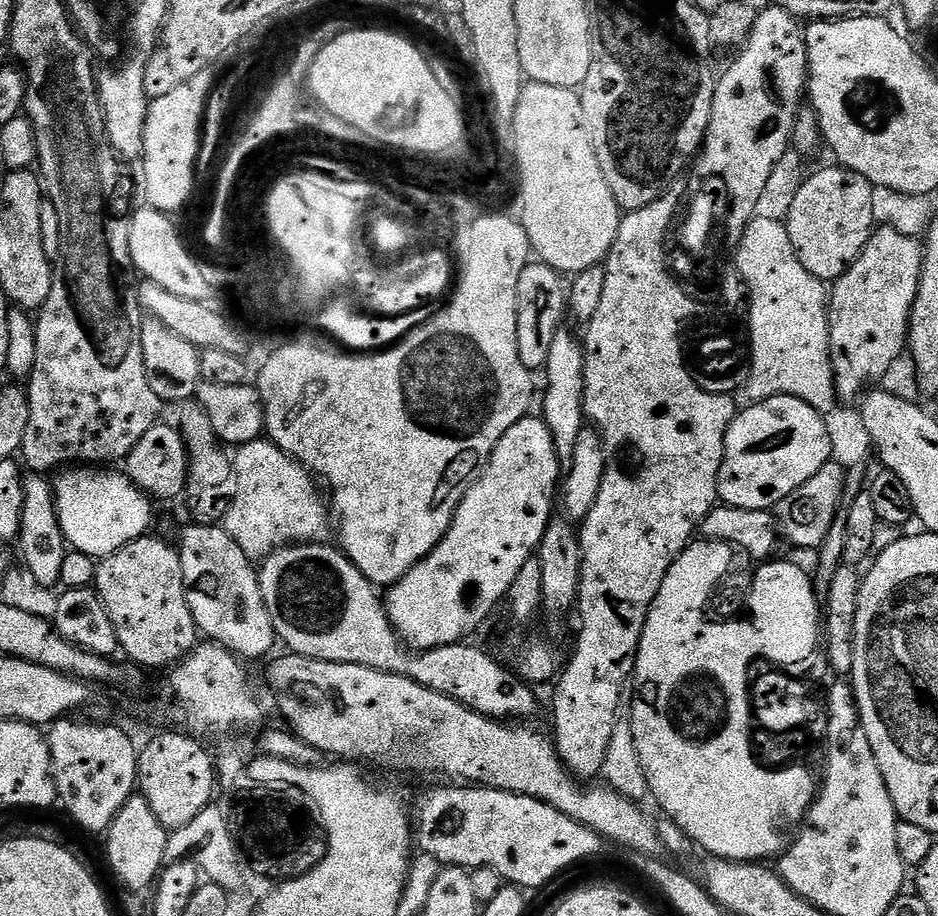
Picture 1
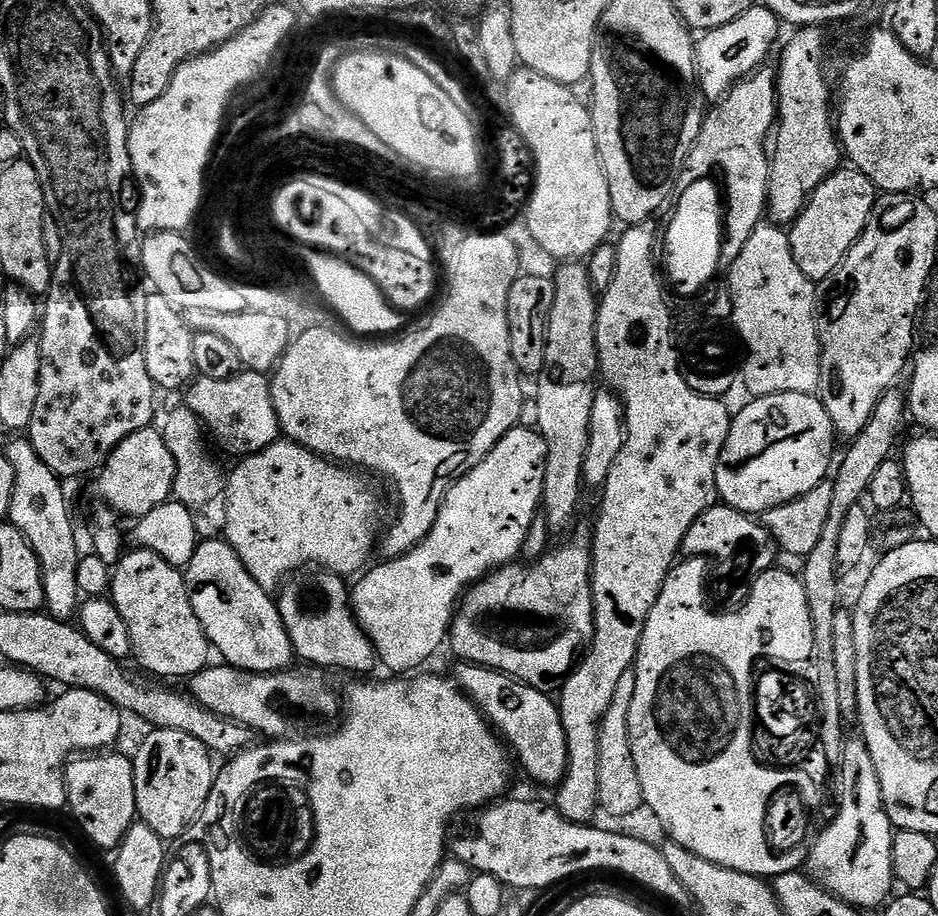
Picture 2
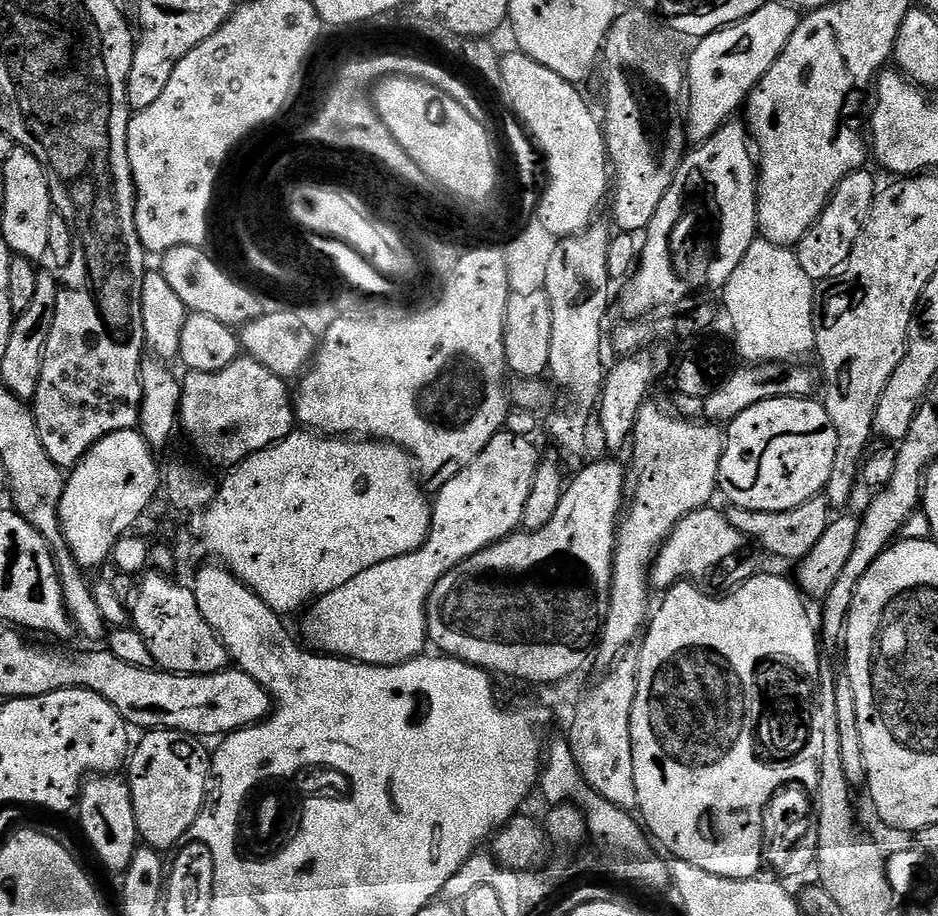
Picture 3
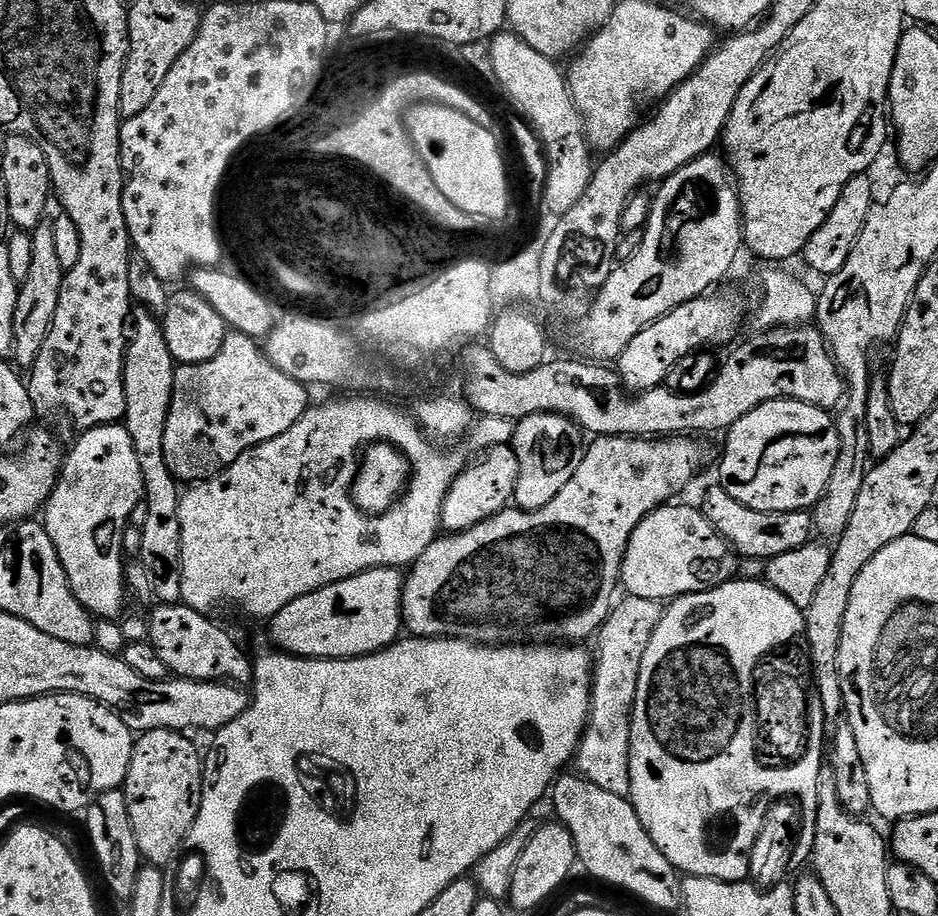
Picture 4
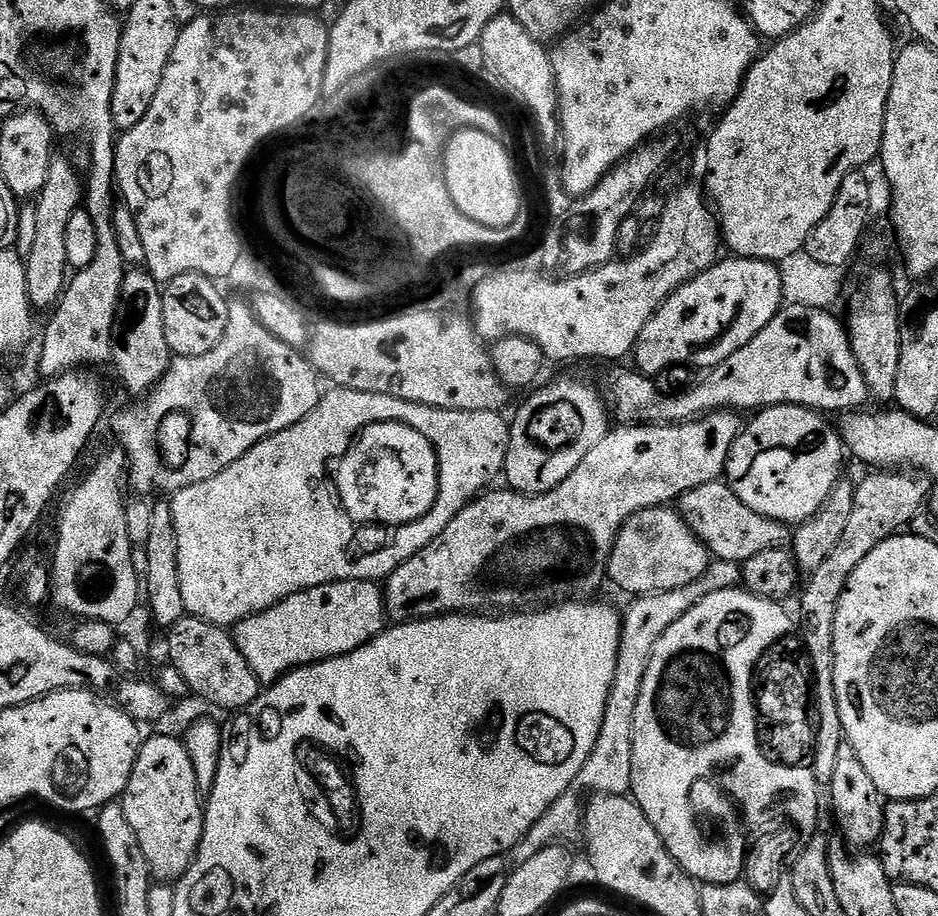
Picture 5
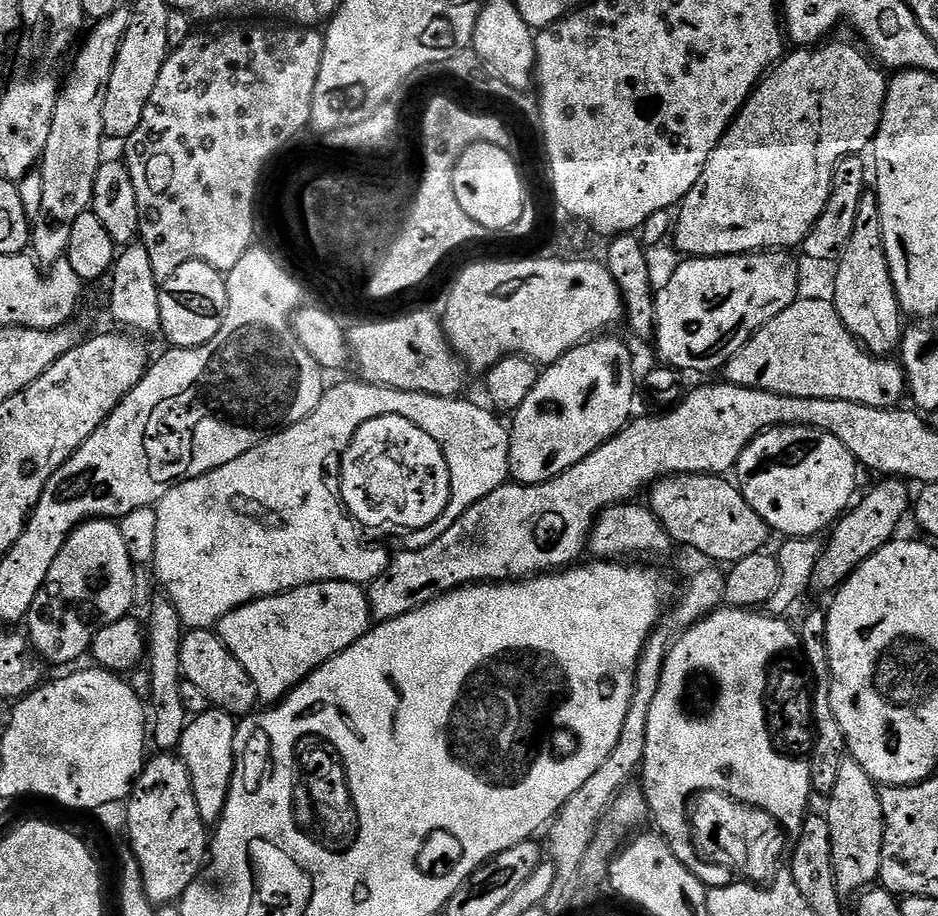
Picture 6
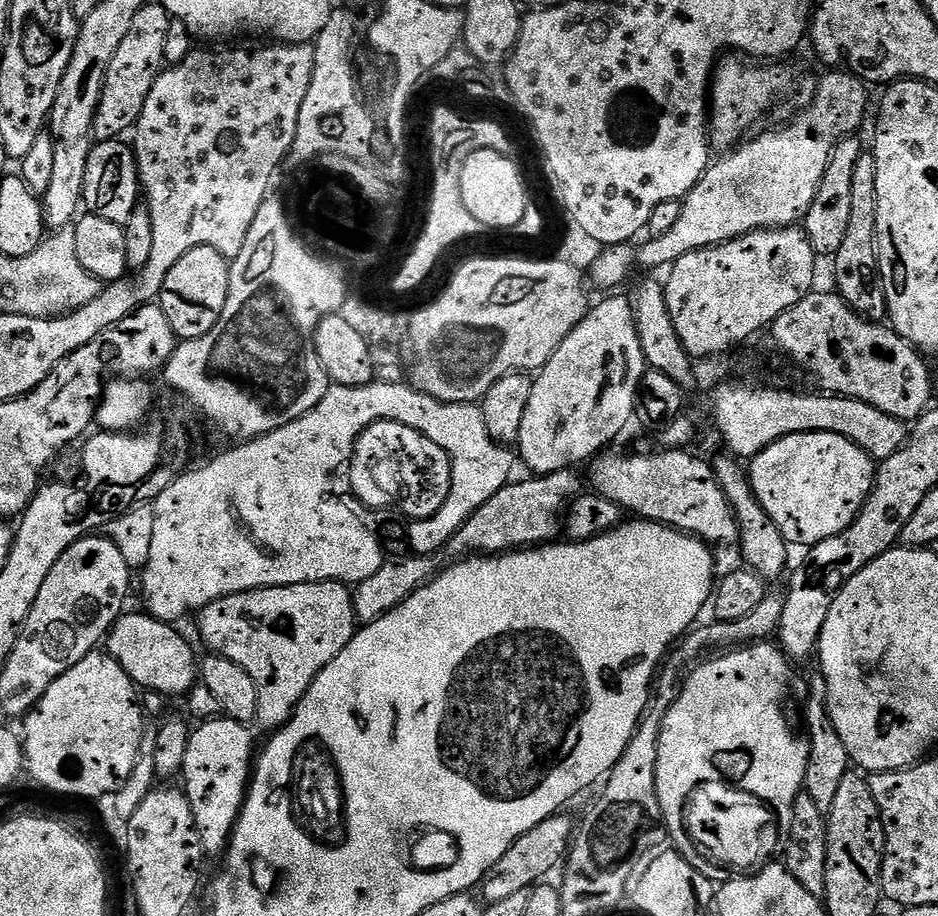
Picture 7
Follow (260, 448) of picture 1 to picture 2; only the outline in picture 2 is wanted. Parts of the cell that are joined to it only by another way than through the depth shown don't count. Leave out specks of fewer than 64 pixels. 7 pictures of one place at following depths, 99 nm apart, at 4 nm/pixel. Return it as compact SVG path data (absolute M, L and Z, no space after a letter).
M281 438L266 446L266 450L243 457L237 464L240 465L227 477L228 505L223 535L258 586L279 589L289 576L309 566L328 568L339 576L352 578L369 563L372 552L374 556L382 532L380 500L359 471L306 450L291 438Z

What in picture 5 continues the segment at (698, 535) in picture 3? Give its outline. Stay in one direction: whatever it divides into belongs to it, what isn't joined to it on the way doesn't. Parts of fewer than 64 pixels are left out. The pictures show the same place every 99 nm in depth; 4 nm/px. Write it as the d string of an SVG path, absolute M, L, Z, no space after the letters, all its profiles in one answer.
M675 507L647 508L634 514L622 526L608 563L608 580L616 583L624 592L629 592L629 597L649 596L655 592L678 590L678 586L690 586L702 574L706 574L710 563L708 547L699 540L690 530L690 526L680 515Z

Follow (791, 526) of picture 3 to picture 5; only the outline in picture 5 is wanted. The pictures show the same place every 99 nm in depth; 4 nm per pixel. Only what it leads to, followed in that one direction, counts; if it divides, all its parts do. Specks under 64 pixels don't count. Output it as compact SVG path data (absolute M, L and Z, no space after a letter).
M724 482L698 486L690 490L680 497L678 511L690 526L690 530L694 530L696 537L718 560L743 565L754 557L754 554L771 548L783 548L790 540L789 525L750 510L750 506L746 506L746 502L742 502L742 498L738 498L738 494L734 494L734 490Z

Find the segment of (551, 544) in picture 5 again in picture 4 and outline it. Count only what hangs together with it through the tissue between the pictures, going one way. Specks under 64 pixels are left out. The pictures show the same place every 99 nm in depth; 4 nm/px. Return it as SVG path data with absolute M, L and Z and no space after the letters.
M685 434L683 436L669 436L667 438L637 438L634 436L598 436L595 437L585 447L584 457L578 466L578 470L574 474L574 478L570 478L570 482L566 482L566 486L562 486L562 490L558 494L558 498L554 498L554 502L546 502L546 506L542 506L542 510L534 510L533 512L523 512L520 508L509 506L504 511L486 518L482 522L478 522L478 526L468 528L465 532L455 532L453 534L441 535L435 542L426 550L426 554L422 554L422 558L418 558L416 563L407 569L406 577L404 579L404 594L402 600L402 618L404 619L403 627L408 628L413 637L416 638L447 638L449 640L471 640L474 644L482 644L485 646L511 646L514 644L554 644L557 646L576 646L581 642L588 642L599 633L600 627L606 622L609 612L614 607L614 601L617 599L616 588L618 592L618 585L620 584L620 571L622 570L622 562L626 554L626 546L630 542L630 534L634 534L634 530L638 526L638 522L642 522L642 518L646 518L646 514L650 514L656 508L661 508L664 504L675 501L676 496L692 479L696 476L696 471L704 464L704 448L699 444L699 439L693 438L691 435Z

